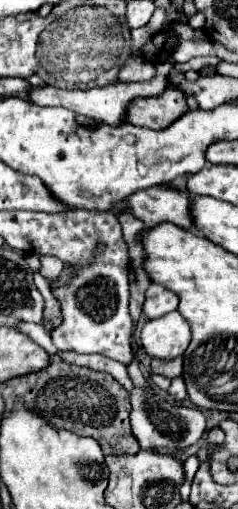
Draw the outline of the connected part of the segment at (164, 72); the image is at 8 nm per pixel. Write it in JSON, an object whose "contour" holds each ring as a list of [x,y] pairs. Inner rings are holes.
{"contour":[[[198,56],[198,58],[192,58],[190,62],[186,64],[178,64],[174,62],[172,58],[158,64],[158,72],[156,76],[152,78],[152,82],[128,82],[128,84],[112,84],[112,86],[104,86],[104,88],[92,88],[92,90],[60,90],[60,88],[54,88],[54,86],[32,86],[28,90],[28,98],[38,104],[38,106],[64,106],[76,114],[84,114],[88,118],[96,118],[100,122],[106,122],[106,124],[120,124],[124,120],[124,112],[126,112],[126,104],[136,98],[136,96],[156,96],[160,92],[164,92],[164,88],[168,88],[166,84],[166,76],[170,74],[170,68],[178,68],[180,72],[188,72],[188,70],[200,70],[202,66],[218,66],[222,62],[222,58],[218,56]]]}

